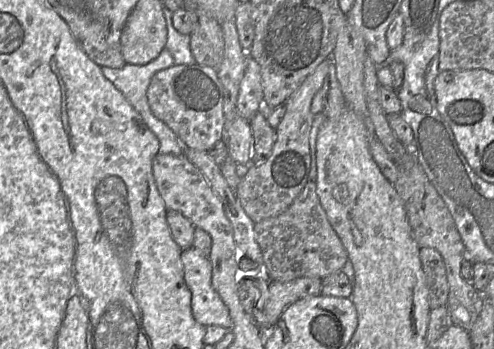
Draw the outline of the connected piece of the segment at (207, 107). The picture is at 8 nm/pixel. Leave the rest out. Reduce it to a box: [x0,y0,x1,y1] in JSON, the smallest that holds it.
[147,63,225,151]

